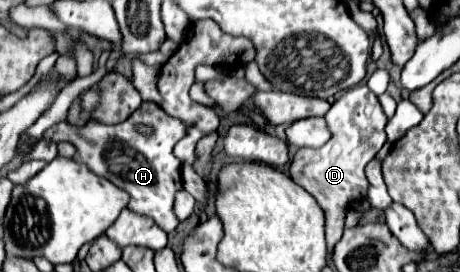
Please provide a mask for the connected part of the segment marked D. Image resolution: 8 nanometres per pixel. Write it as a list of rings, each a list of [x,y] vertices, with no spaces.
[[[359,84],[355,88],[349,88],[341,98],[335,100],[331,110],[325,114],[325,120],[333,138],[321,148],[299,148],[299,152],[293,156],[289,172],[291,178],[309,194],[313,194],[317,204],[323,208],[327,246],[329,250],[333,250],[333,246],[343,234],[345,208],[351,202],[363,200],[367,196],[369,182],[365,176],[365,166],[387,142],[387,116],[377,96],[365,84]]]

